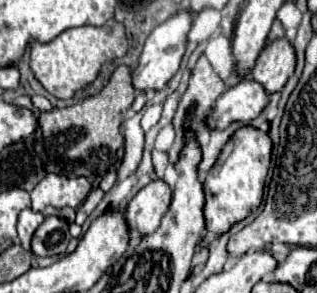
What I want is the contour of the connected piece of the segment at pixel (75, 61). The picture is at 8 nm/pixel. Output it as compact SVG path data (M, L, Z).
M109 19L103 27L75 27L75 29L67 29L63 31L59 37L55 37L49 43L33 43L31 45L31 71L37 77L37 81L55 97L59 99L71 99L79 89L87 87L89 83L95 81L95 77L99 75L99 69L107 63L107 61L115 61L121 59L127 53L127 37L125 37L125 27L123 23Z

